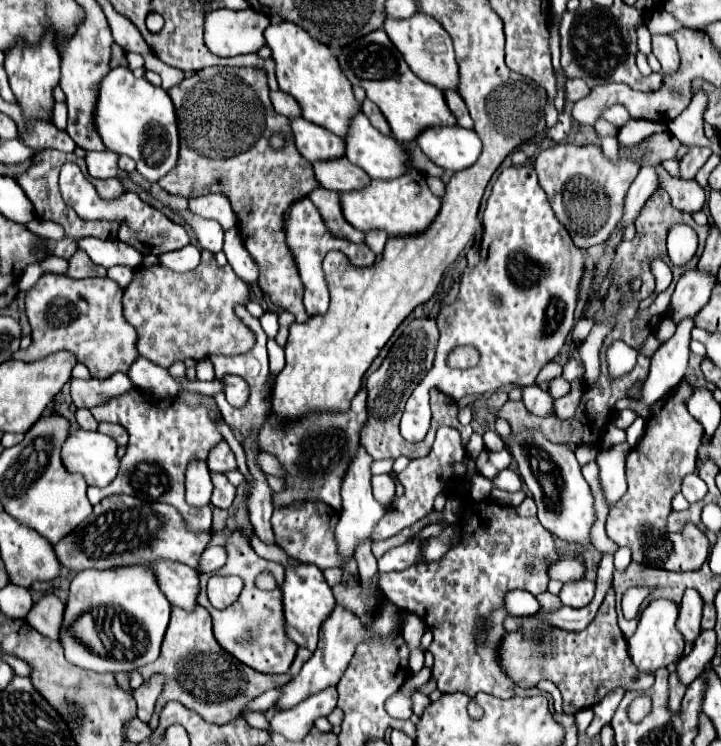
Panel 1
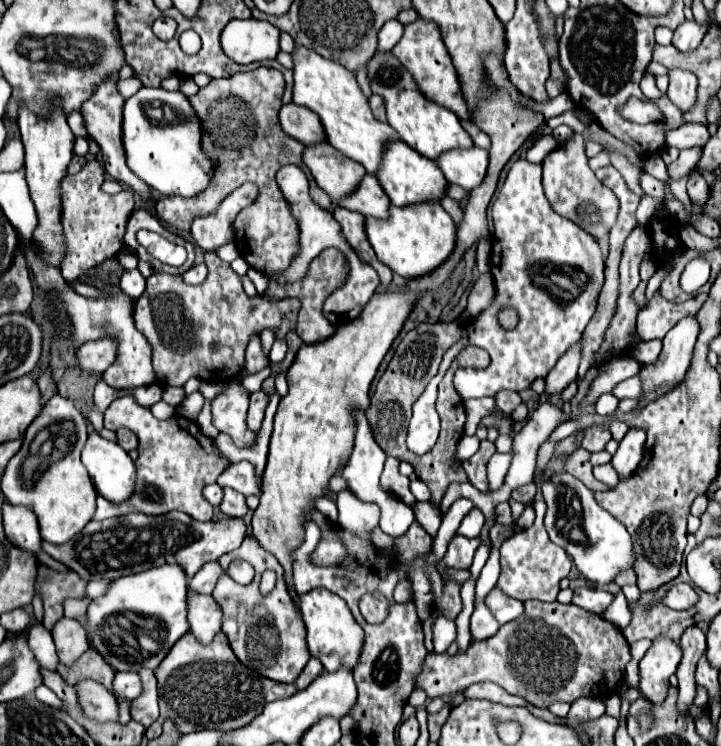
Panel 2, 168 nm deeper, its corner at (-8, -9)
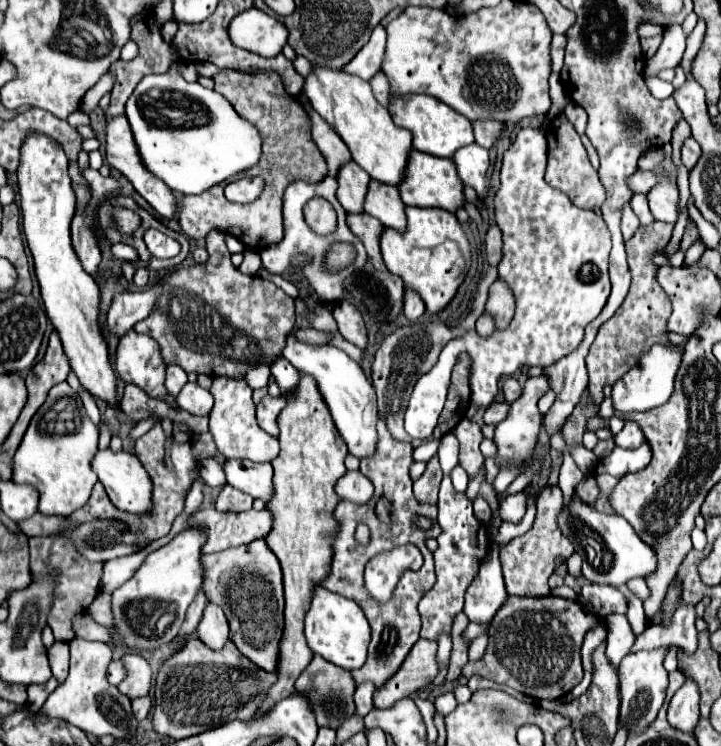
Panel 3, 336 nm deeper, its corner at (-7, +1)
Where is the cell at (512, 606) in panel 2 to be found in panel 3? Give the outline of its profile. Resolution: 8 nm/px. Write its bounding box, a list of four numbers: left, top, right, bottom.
[465,528,507,622]

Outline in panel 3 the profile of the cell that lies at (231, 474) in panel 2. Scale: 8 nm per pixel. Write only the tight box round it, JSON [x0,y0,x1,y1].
[225,460,273,504]

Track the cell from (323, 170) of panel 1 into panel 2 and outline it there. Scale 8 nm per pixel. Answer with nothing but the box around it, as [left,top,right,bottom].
[340,174,390,218]

